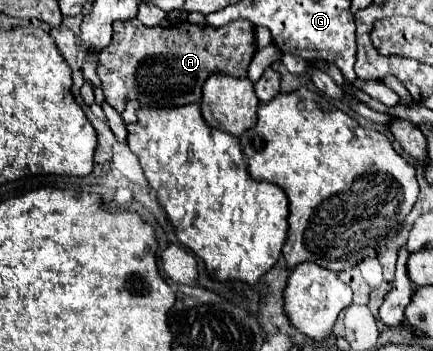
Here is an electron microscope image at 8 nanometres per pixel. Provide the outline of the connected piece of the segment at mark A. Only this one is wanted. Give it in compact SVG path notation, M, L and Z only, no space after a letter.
M137 19L115 21L113 23L113 41L99 53L97 75L101 79L101 89L105 93L105 101L117 111L123 113L125 103L137 99L143 107L183 107L197 103L201 99L201 87L205 79L213 73L231 75L237 79L247 77L247 67L251 63L255 47L255 27L245 21L233 21L221 29L209 25L191 25L191 23L175 23L169 27L145 27Z

